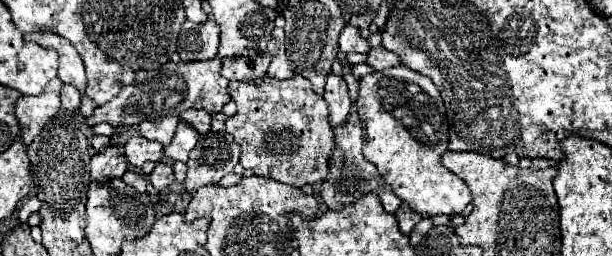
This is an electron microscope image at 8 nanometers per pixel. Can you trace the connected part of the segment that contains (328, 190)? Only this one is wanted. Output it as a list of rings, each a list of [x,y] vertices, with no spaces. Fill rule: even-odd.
[[[347,59],[343,61],[343,77],[345,77],[347,87],[349,87],[351,111],[349,111],[347,121],[343,125],[335,127],[335,149],[329,155],[329,173],[321,183],[321,199],[331,211],[339,211],[345,205],[349,205],[351,201],[359,201],[363,197],[363,191],[365,191],[365,193],[375,193],[381,199],[381,205],[385,207],[387,213],[395,213],[401,205],[401,199],[391,191],[391,187],[385,181],[379,179],[375,165],[363,157],[363,139],[361,139],[363,131],[361,131],[361,121],[357,115],[357,109],[355,109],[357,91],[359,91],[359,77],[355,77],[351,73],[351,63]],[[349,197],[351,197],[351,201],[349,201]]]

